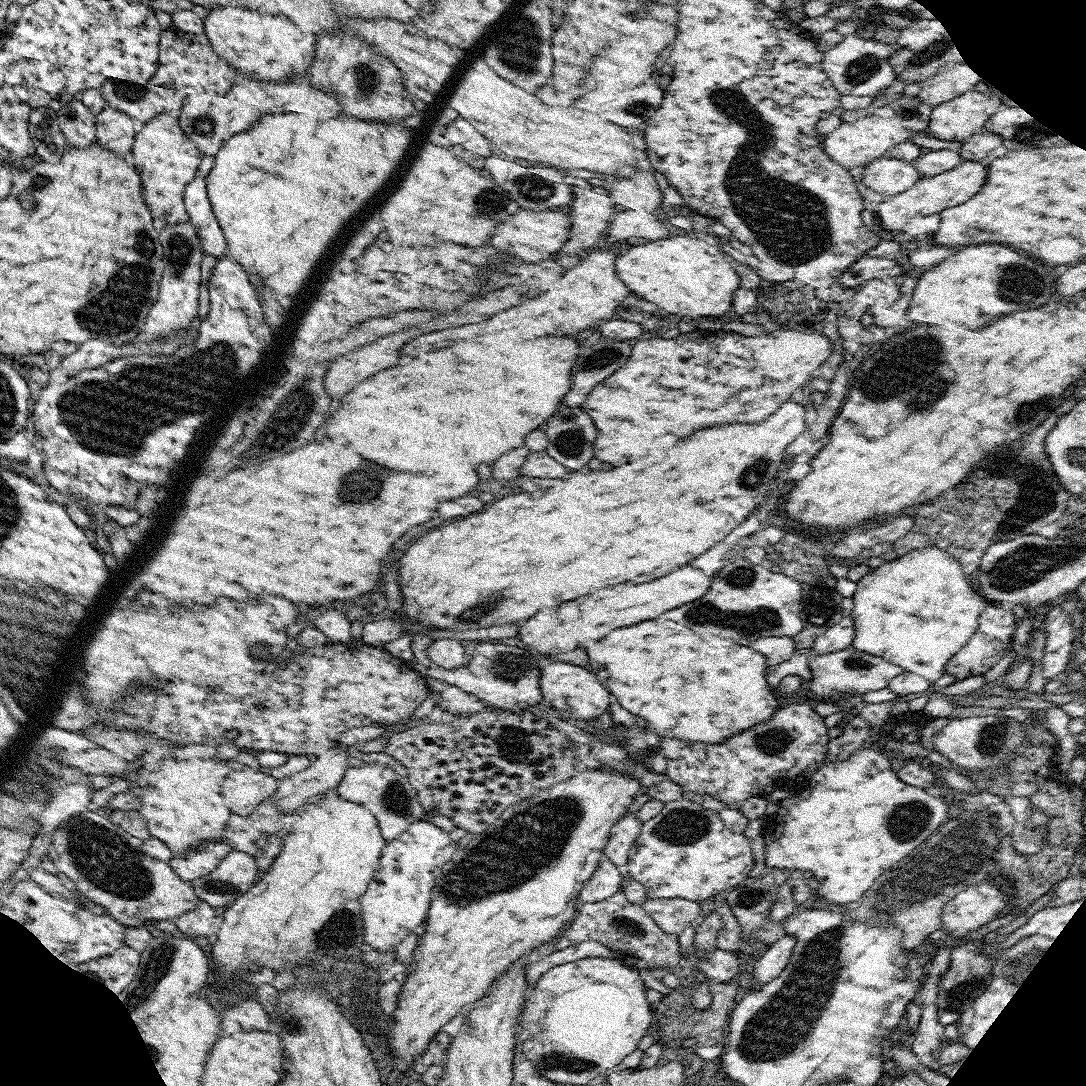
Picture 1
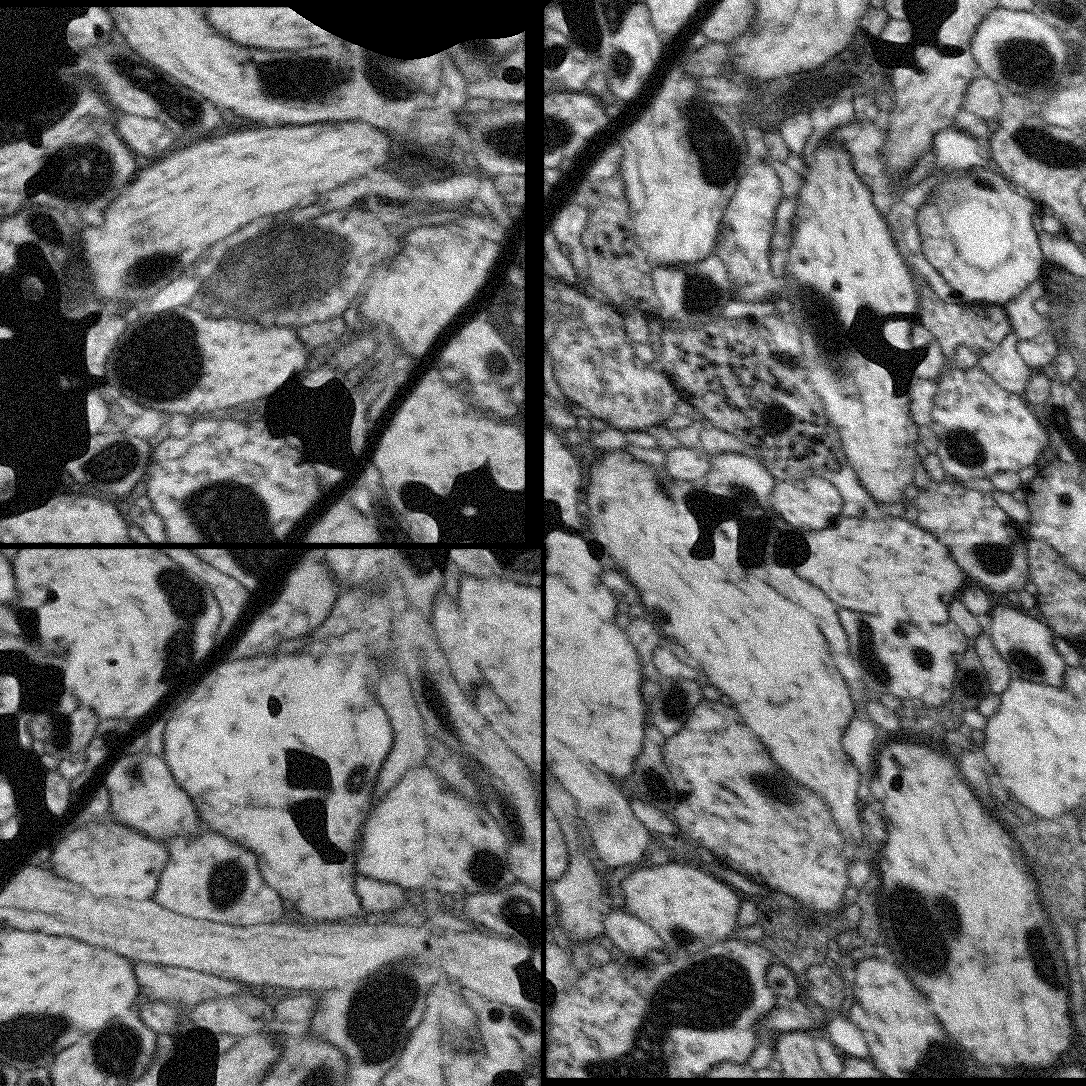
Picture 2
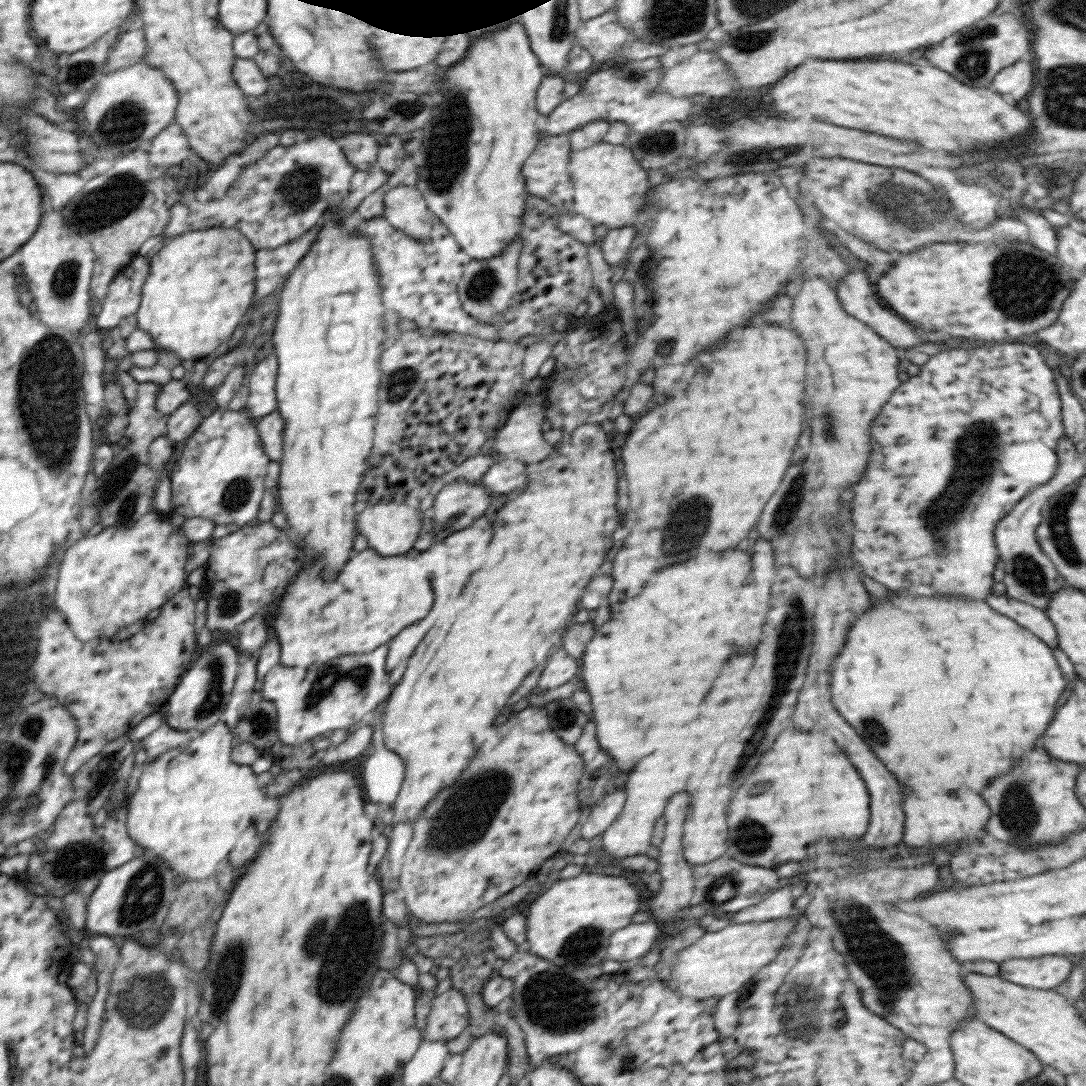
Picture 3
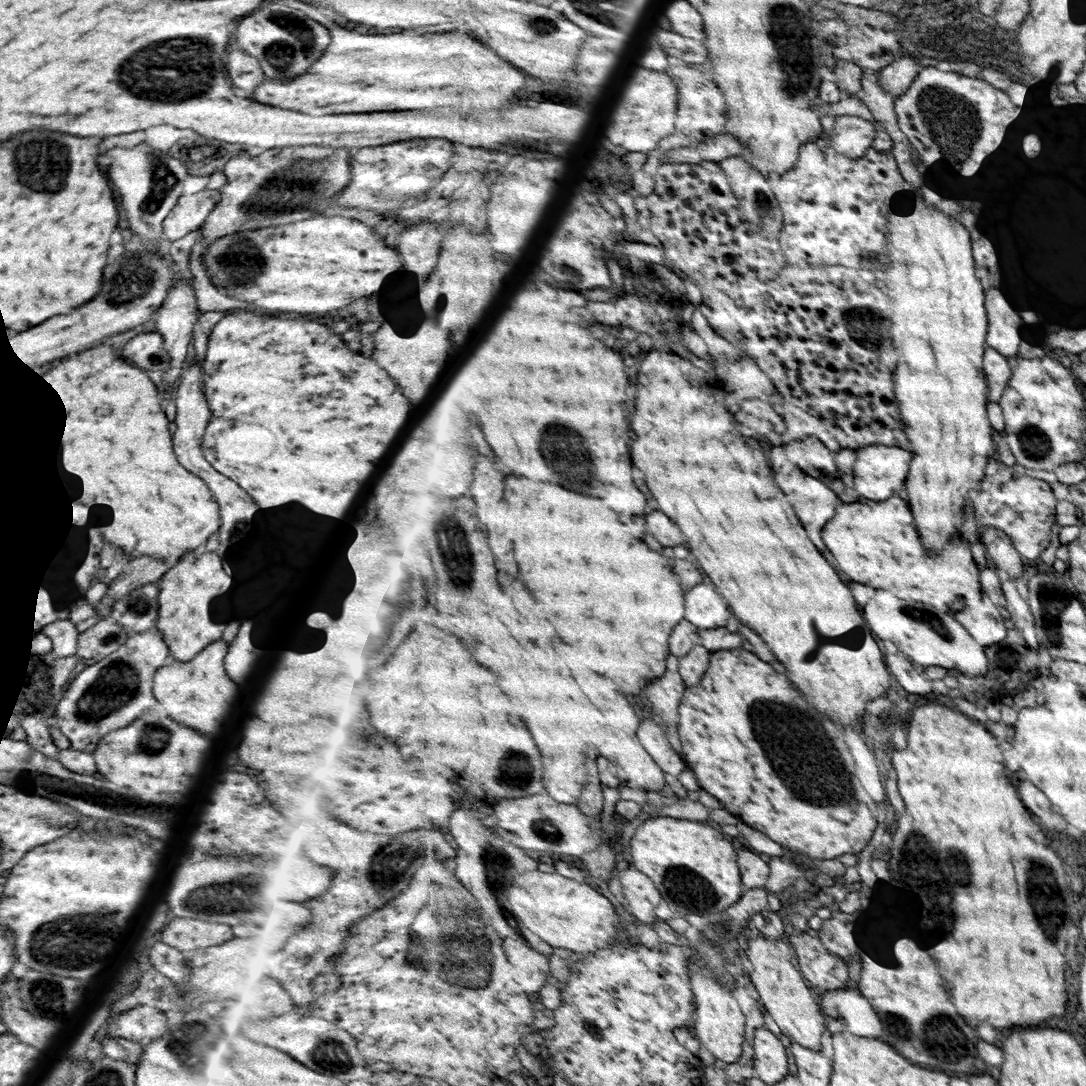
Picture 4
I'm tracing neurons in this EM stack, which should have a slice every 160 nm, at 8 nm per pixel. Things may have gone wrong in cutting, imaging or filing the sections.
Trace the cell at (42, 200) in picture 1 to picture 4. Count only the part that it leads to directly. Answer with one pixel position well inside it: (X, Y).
(95, 433)

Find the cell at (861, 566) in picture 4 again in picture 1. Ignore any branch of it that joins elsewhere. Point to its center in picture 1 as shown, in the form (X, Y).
(698, 688)

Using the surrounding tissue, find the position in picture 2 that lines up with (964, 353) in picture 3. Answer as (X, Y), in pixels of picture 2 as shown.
(239, 422)

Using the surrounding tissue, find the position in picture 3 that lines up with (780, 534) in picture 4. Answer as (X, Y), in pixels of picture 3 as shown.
(472, 598)

